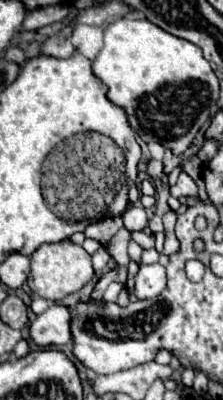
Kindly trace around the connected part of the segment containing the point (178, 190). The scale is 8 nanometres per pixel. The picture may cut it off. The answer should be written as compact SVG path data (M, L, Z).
M184 172L178 176L178 184L170 188L170 194L176 196L176 198L182 198L182 196L198 196L198 186L196 182Z

